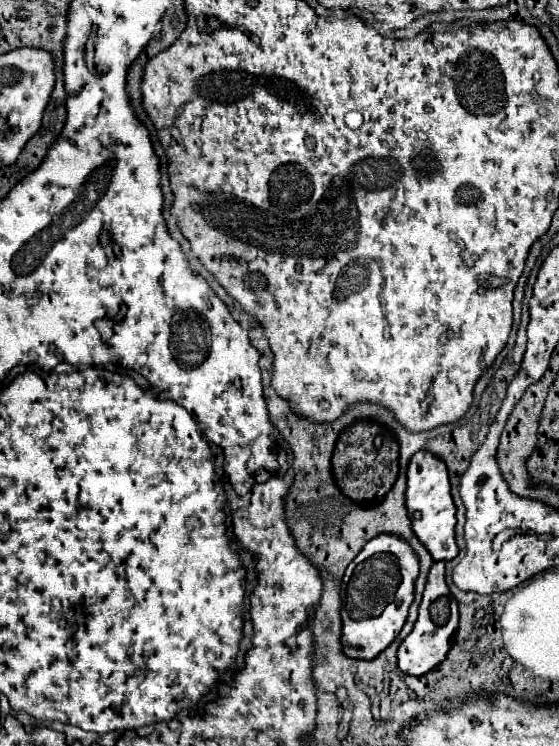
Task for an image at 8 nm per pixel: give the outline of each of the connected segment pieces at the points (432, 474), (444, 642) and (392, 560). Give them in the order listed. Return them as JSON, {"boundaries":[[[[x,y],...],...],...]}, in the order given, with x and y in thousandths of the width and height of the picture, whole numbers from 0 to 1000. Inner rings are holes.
{"boundaries":[[[[750,605],[735,613],[728,626],[728,655],[725,655],[725,677],[728,690],[735,690],[735,709],[757,728],[757,733],[771,741],[775,752],[803,752],[818,744],[814,728],[814,677],[803,661],[803,637],[800,626],[775,607]]],[[[775,755],[764,771],[764,784],[757,792],[757,806],[750,811],[750,827],[742,832],[739,846],[721,857],[710,873],[714,897],[728,905],[760,905],[775,894],[782,894],[800,873],[807,870],[807,859],[821,835],[818,808],[796,784],[796,755]],[[800,827],[800,830],[796,830]]],[[[678,717],[646,736],[621,760],[610,782],[614,875],[621,875],[621,881],[664,886],[699,865],[728,830],[732,811],[739,808],[739,782],[746,768],[746,744],[707,717]]]]}

